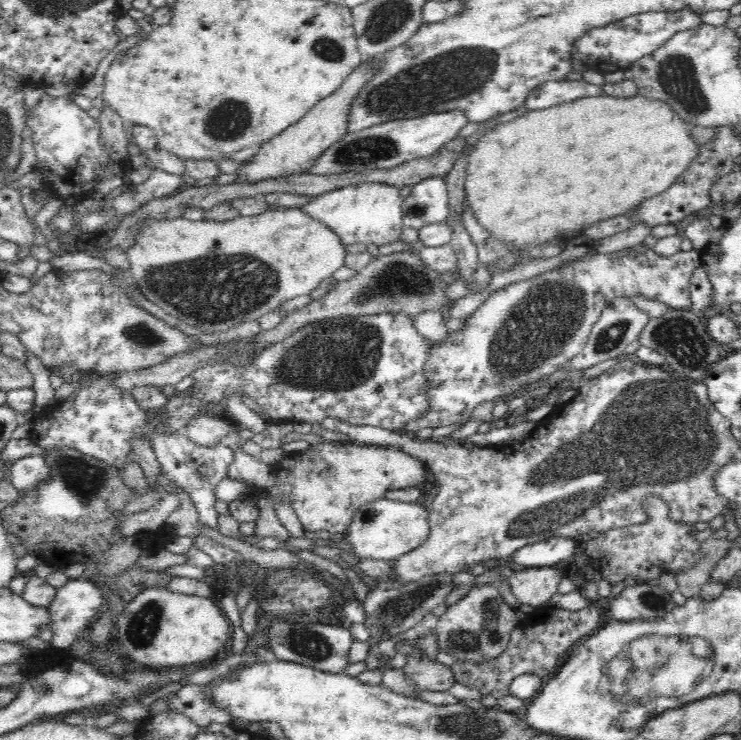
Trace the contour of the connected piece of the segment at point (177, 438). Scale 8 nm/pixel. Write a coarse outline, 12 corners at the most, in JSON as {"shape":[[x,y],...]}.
{"shape":[[186,434],[148,440],[166,478],[189,494],[199,523],[218,530],[215,488],[228,476],[242,439],[216,446]]}

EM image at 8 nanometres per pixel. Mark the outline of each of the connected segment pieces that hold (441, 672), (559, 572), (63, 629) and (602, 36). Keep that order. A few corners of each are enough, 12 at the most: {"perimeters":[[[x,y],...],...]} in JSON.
{"perimeters":[[[408,656],[403,673],[417,690],[446,692],[456,683],[451,666]],[[519,568],[506,582],[518,603],[538,608],[557,593],[564,569]],[[69,579],[46,607],[50,645],[69,650],[104,602],[98,584]],[[688,7],[590,28],[572,58],[605,74],[631,68],[676,32],[702,25]]]}

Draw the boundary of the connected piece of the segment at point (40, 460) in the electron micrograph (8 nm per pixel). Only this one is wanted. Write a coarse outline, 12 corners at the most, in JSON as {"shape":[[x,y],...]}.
{"shape":[[42,454],[8,465],[14,488],[36,488],[48,480],[50,465]]}

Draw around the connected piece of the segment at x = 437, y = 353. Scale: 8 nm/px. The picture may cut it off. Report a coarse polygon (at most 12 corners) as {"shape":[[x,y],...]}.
{"shape":[[640,244],[492,292],[432,344],[429,409],[465,425],[584,350],[604,308],[691,309],[701,254]]}

